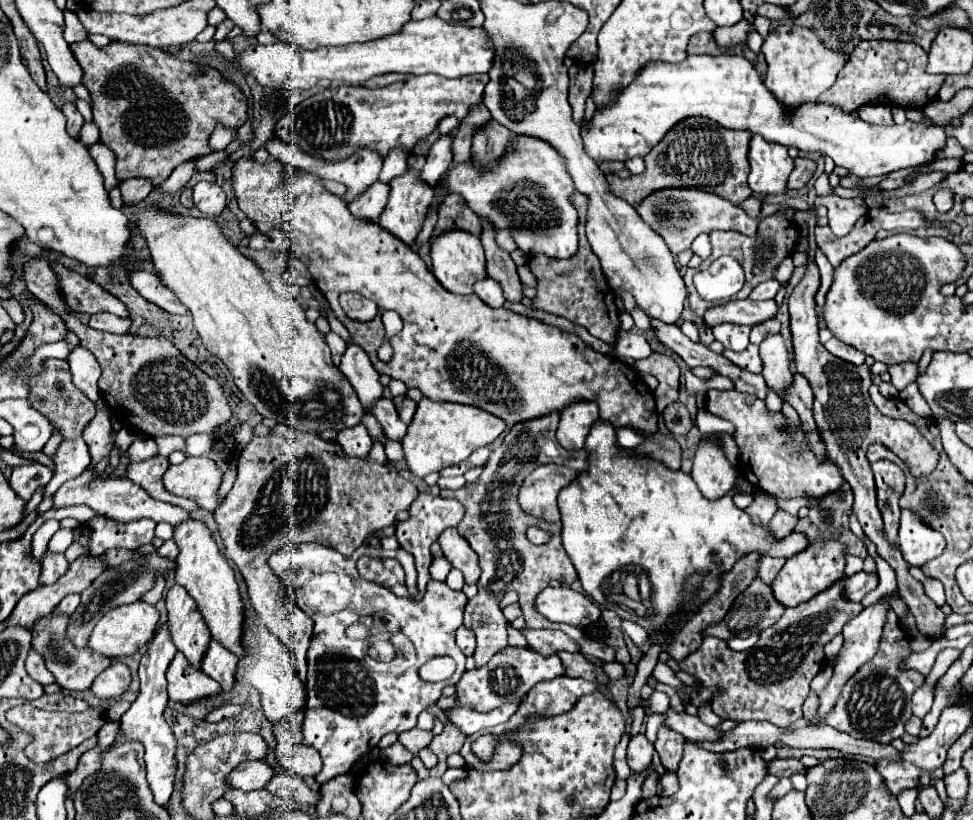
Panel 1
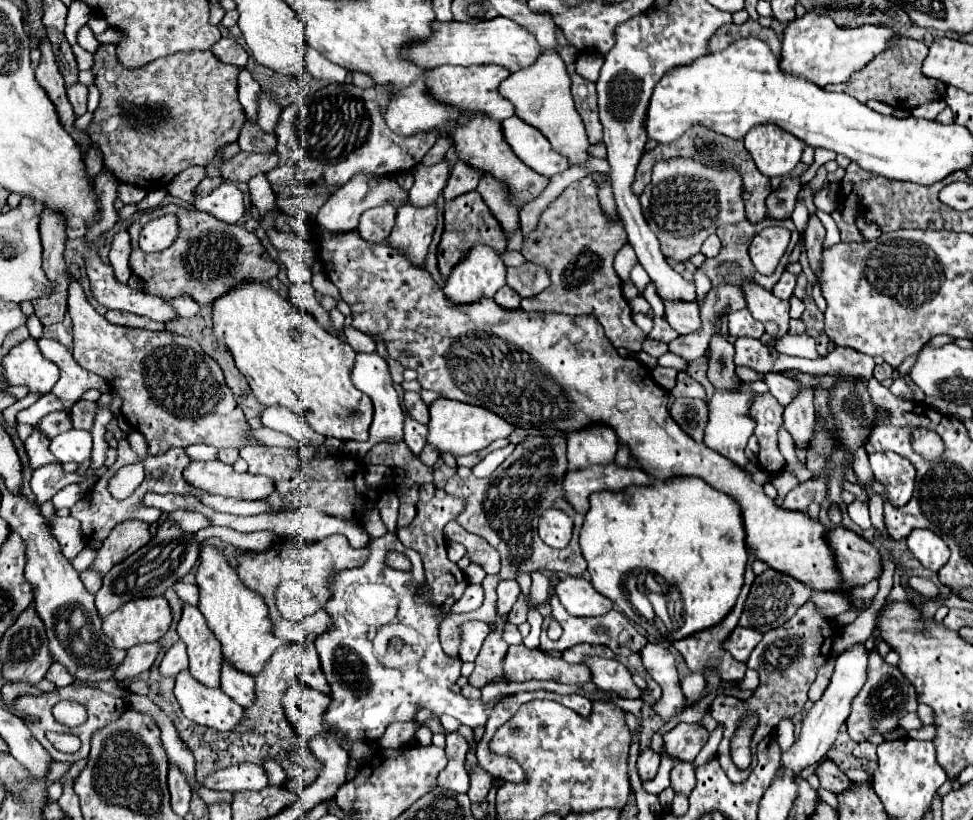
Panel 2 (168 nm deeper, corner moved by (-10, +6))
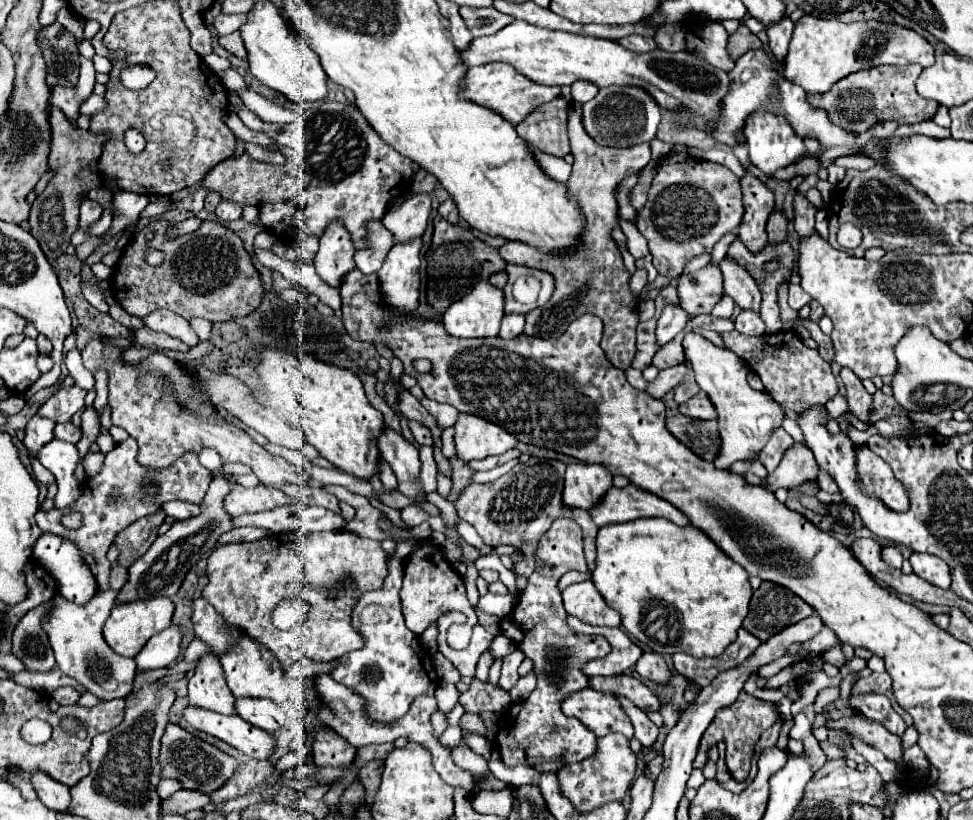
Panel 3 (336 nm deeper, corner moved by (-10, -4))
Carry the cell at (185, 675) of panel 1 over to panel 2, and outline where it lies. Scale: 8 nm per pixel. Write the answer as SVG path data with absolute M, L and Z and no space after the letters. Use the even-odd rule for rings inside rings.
M182 670L176 676L174 694L182 714L200 726L232 732L244 718L242 706L230 700L220 688L206 688L198 684L188 670Z

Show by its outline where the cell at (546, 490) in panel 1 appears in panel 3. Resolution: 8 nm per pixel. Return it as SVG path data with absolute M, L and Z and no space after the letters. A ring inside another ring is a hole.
M628 484L626 488L610 488L598 506L592 506L590 516L596 526L604 526L608 522L630 522L634 518L666 518L678 526L690 524L690 520L674 508L670 502L662 500L660 496L642 490L634 484Z

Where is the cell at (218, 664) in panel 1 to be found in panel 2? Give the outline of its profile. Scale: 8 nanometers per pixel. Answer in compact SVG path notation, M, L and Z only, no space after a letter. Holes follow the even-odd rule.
M226 662L222 664L222 686L220 688L242 708L250 708L256 700L254 678L242 676L242 672L234 672L234 668L226 668Z

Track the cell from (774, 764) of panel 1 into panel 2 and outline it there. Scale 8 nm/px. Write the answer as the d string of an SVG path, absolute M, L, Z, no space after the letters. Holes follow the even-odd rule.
M826 760L826 762L822 762L822 768L816 768L816 774L818 774L818 778L820 778L820 784L822 784L822 788L826 788L826 790L830 790L830 792L844 792L846 788L848 788L848 784L850 784L850 778L832 762L832 760Z

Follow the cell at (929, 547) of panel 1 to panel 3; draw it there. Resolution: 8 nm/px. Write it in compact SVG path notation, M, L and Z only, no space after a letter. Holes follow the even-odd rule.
M910 554L910 564L914 574L924 578L926 582L938 588L950 588L950 568L942 558L934 558L934 554Z

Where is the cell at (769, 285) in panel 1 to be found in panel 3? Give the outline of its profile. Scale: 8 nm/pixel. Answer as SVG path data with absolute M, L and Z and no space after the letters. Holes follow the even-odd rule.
M790 284L790 294L788 294L788 304L790 304L790 308L800 310L800 308L806 306L810 300L812 300L812 298L802 290L802 286L792 286L792 284Z

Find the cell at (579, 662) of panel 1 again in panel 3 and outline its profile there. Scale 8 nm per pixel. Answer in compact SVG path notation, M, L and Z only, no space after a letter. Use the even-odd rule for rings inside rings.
M618 698L618 700L626 716L634 724L634 736L642 742L642 746L652 746L658 736L658 726L652 720L648 720L648 716L642 710L638 710L638 706L634 706L632 702L626 702L626 698Z

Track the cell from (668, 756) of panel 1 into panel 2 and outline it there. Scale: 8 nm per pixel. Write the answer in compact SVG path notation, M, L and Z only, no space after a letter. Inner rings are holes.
M678 760L676 766L674 766L674 770L672 770L672 774L670 774L670 778L672 778L670 788L672 788L676 794L690 796L694 784L696 784L694 768L692 768L690 762L682 762L682 760Z

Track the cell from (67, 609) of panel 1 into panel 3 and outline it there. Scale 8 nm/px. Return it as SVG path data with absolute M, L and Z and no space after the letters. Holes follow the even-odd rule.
M112 568L110 572L110 590L120 590L120 586L126 582L126 568Z

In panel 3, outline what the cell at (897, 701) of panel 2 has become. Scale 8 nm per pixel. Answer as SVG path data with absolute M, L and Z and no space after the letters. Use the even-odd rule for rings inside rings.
M870 674L870 676L864 676L860 678L854 688L852 688L852 696L866 696L866 694L884 694L890 698L894 710L904 718L904 722L910 726L912 724L912 718L910 714L906 714L906 710L902 710L902 706L898 706L894 694L892 694L892 680L890 680L890 674Z

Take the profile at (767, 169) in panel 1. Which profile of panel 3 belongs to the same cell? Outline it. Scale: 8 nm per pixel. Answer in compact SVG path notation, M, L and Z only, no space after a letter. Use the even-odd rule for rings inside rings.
M770 112L750 114L750 118L746 120L746 126L744 126L744 136L746 136L748 152L750 152L750 162L754 166L758 166L766 176L772 176L772 174L776 174L776 170L798 162L806 152L804 140L794 134L794 130L788 126L788 122L784 118L776 118L776 114L770 114Z

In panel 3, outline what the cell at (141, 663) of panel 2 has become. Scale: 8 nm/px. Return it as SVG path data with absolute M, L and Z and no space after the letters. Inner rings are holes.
M170 626L160 634L152 636L140 650L140 654L134 658L138 672L170 666L170 662L174 662L176 656L180 654L180 638L182 632L178 626Z

